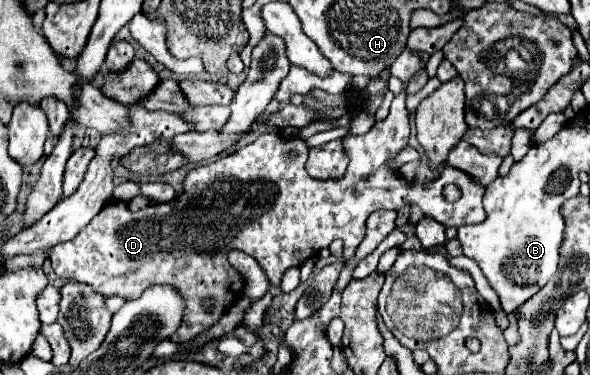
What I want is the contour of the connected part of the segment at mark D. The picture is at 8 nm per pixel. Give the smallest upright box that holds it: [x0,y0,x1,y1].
[49,92,485,342]

